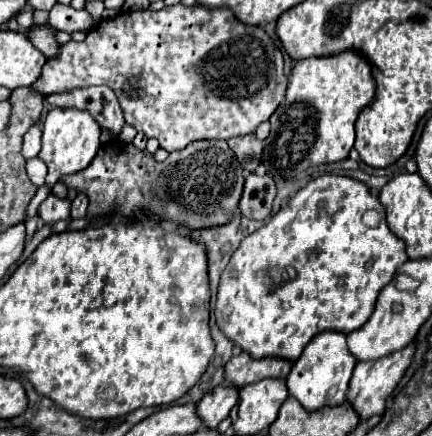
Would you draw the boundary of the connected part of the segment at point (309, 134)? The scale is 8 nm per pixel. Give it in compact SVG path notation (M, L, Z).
M343 51L339 55L329 57L311 57L295 63L291 71L291 79L287 85L287 95L277 111L271 115L271 133L263 141L263 165L271 177L281 175L285 181L293 181L299 173L307 171L313 165L335 163L347 159L353 141L355 141L355 119L359 111L373 99L375 81L371 77L371 65L363 55L355 51Z

